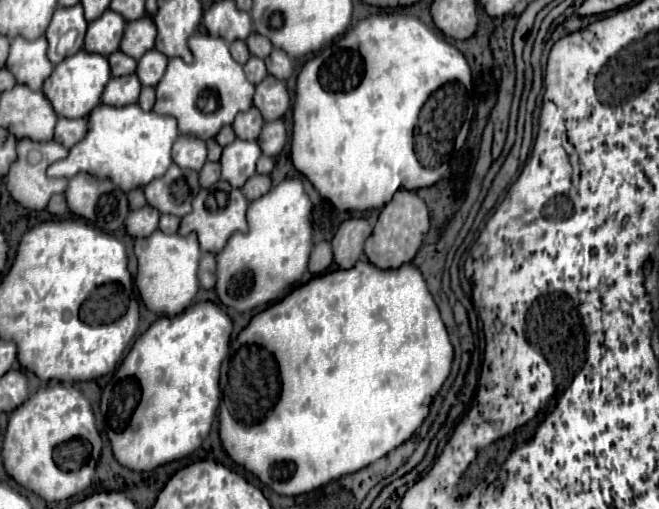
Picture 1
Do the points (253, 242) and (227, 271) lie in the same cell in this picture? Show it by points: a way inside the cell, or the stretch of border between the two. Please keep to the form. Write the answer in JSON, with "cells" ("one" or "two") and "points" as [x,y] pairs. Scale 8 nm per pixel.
{"cells":"one","points":[[236,262]]}

